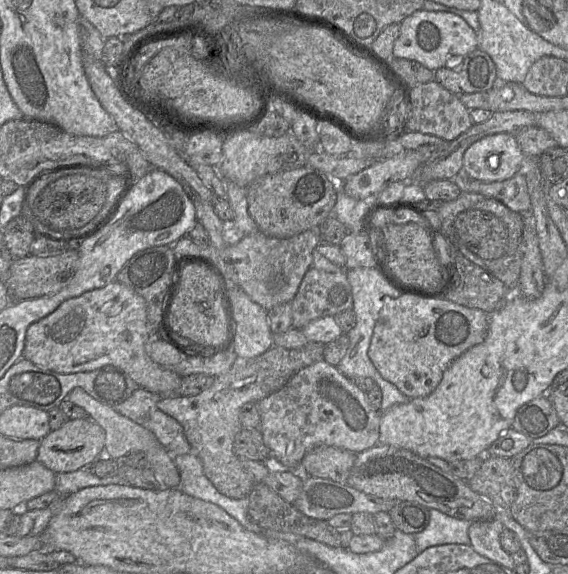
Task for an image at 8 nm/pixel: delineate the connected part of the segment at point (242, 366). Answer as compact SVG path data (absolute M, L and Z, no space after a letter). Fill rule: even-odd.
M309 343L303 348L290 350L273 346L267 352L253 359L247 360L238 357L228 372L215 377L214 383L198 395L162 396L159 400L158 408L181 424L192 452L202 461L204 473L221 493L234 499L246 498L256 484L253 476L243 468L240 458L233 450L235 436L243 428L239 420L242 406L249 402L259 402L281 389L298 371L323 360L323 351L324 344L317 343Z

